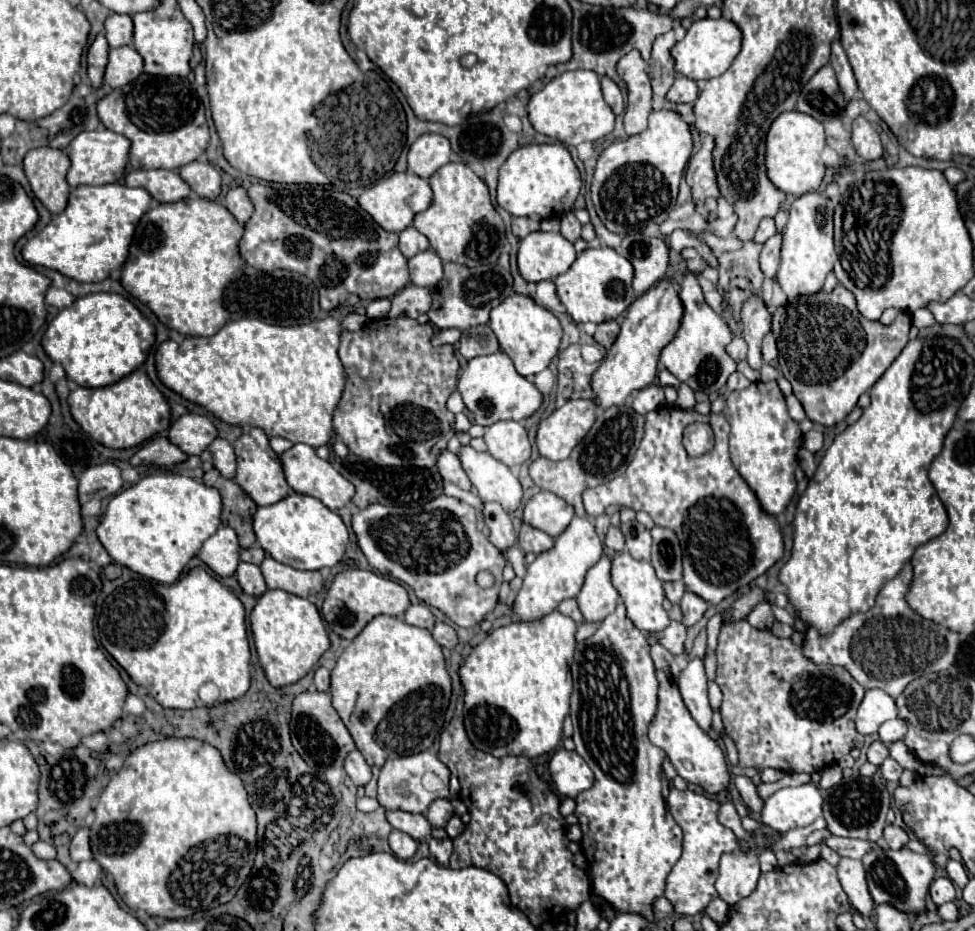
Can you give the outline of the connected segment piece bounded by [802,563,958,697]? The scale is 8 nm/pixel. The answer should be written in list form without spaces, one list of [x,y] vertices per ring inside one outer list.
[[[906,563],[898,577],[894,577],[880,589],[876,605],[868,613],[856,613],[848,617],[834,629],[830,637],[820,637],[818,631],[810,627],[806,631],[806,641],[802,647],[804,655],[816,665],[840,665],[864,689],[882,689],[890,697],[898,697],[910,681],[926,673],[948,669],[956,659],[958,633],[948,631],[928,619],[922,619],[920,625],[920,615],[916,615],[904,601],[910,581],[912,567],[910,563]]]

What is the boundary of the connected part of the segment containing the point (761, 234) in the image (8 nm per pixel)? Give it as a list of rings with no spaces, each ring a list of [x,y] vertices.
[[[764,219],[756,231],[756,237],[754,237],[754,243],[764,243],[766,239],[770,239],[772,235],[776,233],[774,229],[774,219]]]

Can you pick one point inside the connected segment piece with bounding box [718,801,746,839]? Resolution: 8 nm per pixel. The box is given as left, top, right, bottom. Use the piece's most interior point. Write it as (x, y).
(727, 815)

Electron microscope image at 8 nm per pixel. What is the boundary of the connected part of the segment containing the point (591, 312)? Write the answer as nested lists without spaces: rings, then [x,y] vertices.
[[[588,247],[582,253],[578,253],[576,261],[566,273],[554,279],[554,285],[556,285],[560,303],[566,307],[566,313],[576,323],[602,323],[602,321],[616,319],[636,299],[632,291],[632,275],[634,275],[634,269],[630,261],[618,255],[614,249]]]

